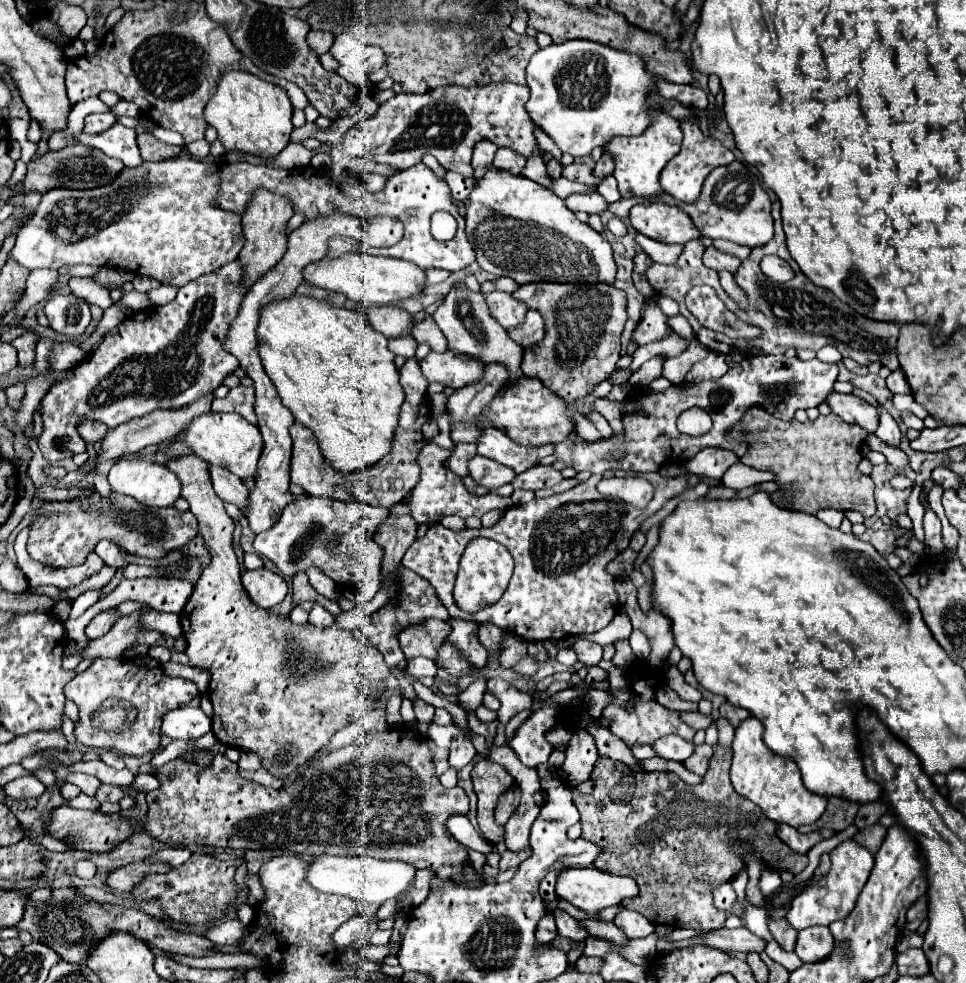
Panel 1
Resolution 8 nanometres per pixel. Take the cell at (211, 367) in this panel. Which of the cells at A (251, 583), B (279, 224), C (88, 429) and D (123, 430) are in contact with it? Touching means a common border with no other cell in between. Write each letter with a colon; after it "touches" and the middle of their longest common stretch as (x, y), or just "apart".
A: apart
B: touches (243, 274)
C: touches (90, 420)
D: touches (161, 408)

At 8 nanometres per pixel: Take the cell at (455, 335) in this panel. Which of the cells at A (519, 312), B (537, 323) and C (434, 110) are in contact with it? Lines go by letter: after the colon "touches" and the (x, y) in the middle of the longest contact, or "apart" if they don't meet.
A: touches (492, 315)
B: touches (512, 340)
C: apart

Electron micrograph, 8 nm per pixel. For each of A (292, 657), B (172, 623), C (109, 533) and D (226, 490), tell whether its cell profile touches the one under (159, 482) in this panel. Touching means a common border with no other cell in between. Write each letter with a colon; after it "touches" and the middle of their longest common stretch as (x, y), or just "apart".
A: touches (177, 475)
B: apart
C: touches (140, 501)
D: apart

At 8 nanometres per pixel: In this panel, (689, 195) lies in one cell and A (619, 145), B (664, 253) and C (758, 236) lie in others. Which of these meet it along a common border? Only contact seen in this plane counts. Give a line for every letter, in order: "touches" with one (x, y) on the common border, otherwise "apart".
A: touches (671, 158)
B: apart
C: touches (703, 182)

